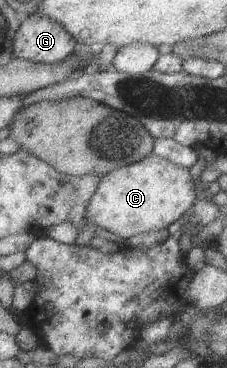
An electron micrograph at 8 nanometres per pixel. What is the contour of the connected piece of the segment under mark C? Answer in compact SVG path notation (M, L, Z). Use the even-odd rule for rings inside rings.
M156 154L140 162L114 169L102 177L98 192L90 200L87 218L123 239L168 228L194 202L196 194L188 168L182 168Z

